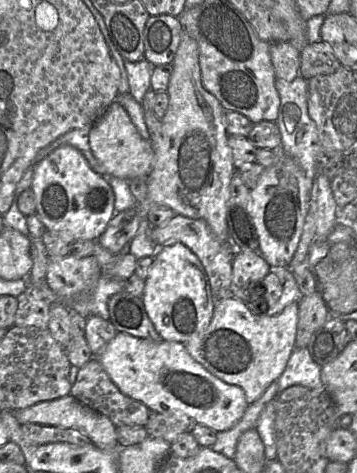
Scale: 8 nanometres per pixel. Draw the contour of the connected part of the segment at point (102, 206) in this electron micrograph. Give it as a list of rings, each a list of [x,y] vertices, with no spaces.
[[[63,145],[37,163],[31,188],[35,195],[36,213],[47,230],[68,232],[74,240],[96,241],[116,214],[114,193],[104,177],[94,172],[82,153],[70,145]]]

